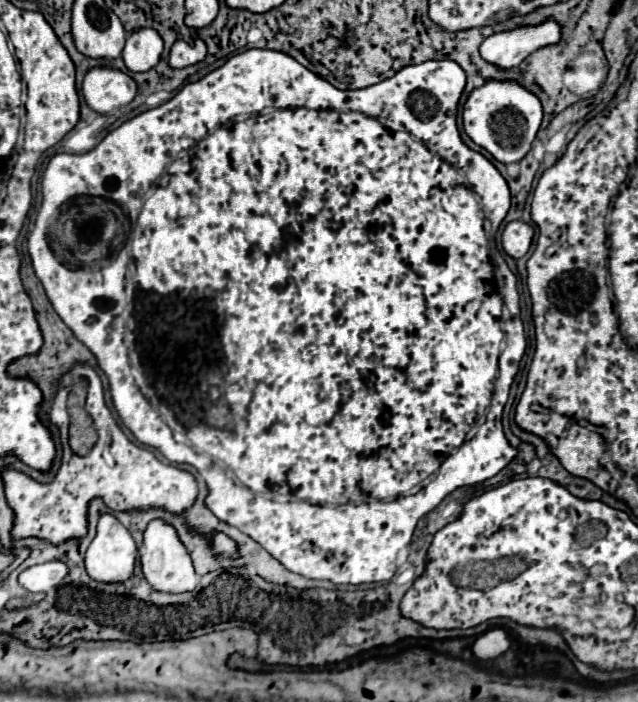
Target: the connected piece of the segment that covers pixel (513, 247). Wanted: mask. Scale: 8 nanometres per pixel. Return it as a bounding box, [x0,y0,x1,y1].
[502,220,534,260]

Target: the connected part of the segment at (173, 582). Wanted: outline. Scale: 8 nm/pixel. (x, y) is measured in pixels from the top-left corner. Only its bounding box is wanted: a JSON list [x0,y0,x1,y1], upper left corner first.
[140,518,198,594]

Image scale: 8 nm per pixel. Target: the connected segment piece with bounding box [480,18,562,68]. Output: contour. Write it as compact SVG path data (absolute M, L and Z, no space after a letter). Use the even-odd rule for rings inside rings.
M554 18L544 20L536 26L518 26L516 30L504 30L488 36L480 54L486 62L492 62L500 68L516 68L532 52L558 44L562 38L562 28Z

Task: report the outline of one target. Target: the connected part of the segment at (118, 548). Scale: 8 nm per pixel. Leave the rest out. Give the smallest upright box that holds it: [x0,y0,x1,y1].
[86,514,136,582]

